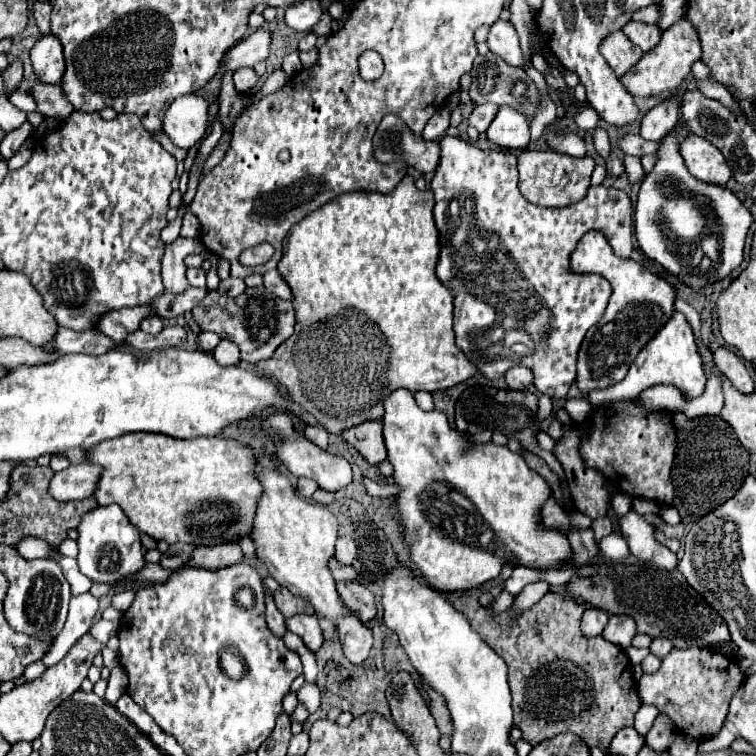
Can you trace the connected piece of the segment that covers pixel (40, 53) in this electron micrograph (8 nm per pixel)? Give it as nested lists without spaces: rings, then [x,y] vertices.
[[[41,37],[31,49],[31,63],[41,83],[59,83],[65,73],[65,57],[57,37]]]

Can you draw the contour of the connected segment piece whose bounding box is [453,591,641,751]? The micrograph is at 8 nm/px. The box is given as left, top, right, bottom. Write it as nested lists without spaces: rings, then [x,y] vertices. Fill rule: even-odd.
[[[549,591],[537,605],[515,619],[511,617],[511,611],[489,617],[487,609],[481,607],[473,597],[457,597],[453,599],[453,607],[467,617],[469,625],[479,633],[479,637],[487,641],[487,645],[493,647],[495,653],[507,663],[509,687],[513,695],[513,725],[523,731],[523,739],[527,739],[533,747],[559,733],[575,733],[589,747],[599,747],[601,751],[607,751],[609,741],[619,729],[633,727],[633,717],[641,707],[641,699],[637,695],[629,657],[623,649],[611,645],[603,637],[581,637],[579,619],[585,611],[583,603]]]

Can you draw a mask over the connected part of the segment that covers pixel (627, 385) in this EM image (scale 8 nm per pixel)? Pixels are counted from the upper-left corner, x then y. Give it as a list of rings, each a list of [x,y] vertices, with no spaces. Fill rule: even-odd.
[[[675,311],[673,317],[661,329],[661,333],[657,333],[653,337],[653,341],[649,341],[645,345],[645,349],[641,349],[641,353],[637,355],[637,359],[629,367],[627,377],[621,383],[615,383],[607,389],[593,391],[589,395],[589,401],[593,405],[605,405],[609,401],[635,399],[641,391],[645,391],[647,387],[655,387],[655,385],[673,385],[681,391],[681,395],[687,401],[691,401],[691,399],[703,395],[705,381],[707,381],[707,377],[705,377],[703,365],[701,365],[701,357],[697,353],[691,325],[685,321],[685,317],[681,313]]]

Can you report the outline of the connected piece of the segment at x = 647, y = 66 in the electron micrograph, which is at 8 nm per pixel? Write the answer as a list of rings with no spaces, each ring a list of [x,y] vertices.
[[[683,17],[677,23],[673,23],[669,29],[665,29],[657,47],[647,51],[641,57],[641,61],[637,65],[633,65],[633,69],[629,69],[629,73],[625,73],[619,81],[625,87],[625,91],[633,97],[653,97],[663,91],[677,89],[681,85],[681,81],[691,73],[691,65],[699,59],[701,59],[699,37],[697,37],[693,25]]]

